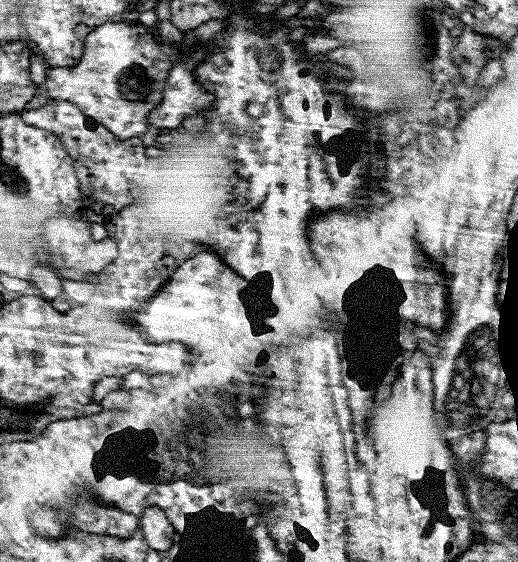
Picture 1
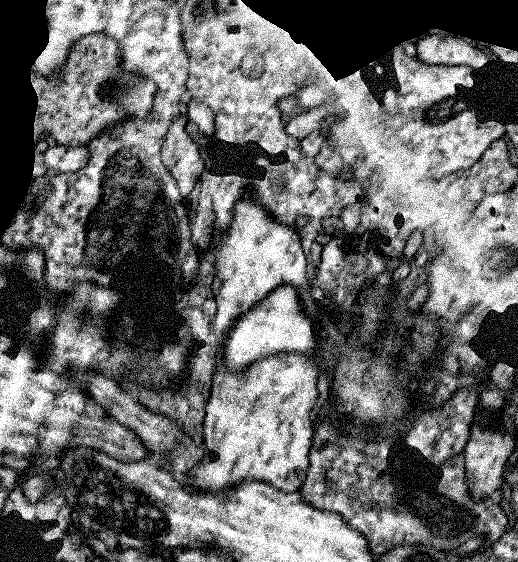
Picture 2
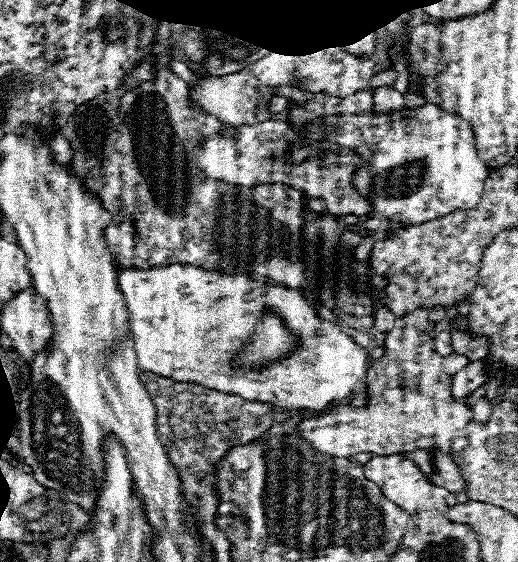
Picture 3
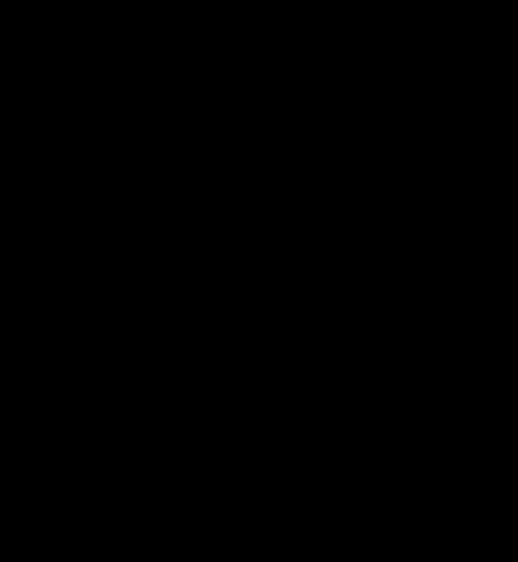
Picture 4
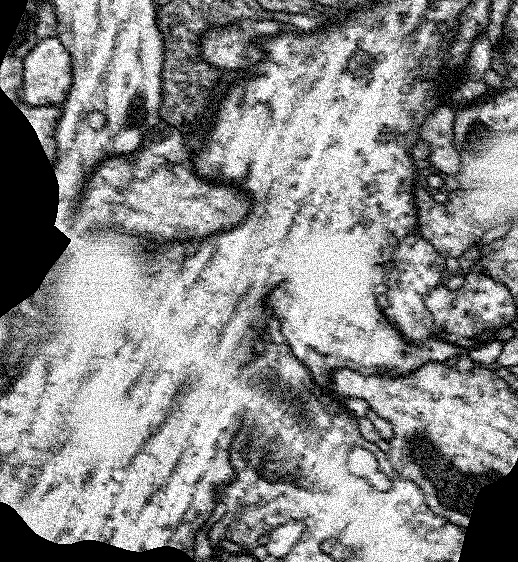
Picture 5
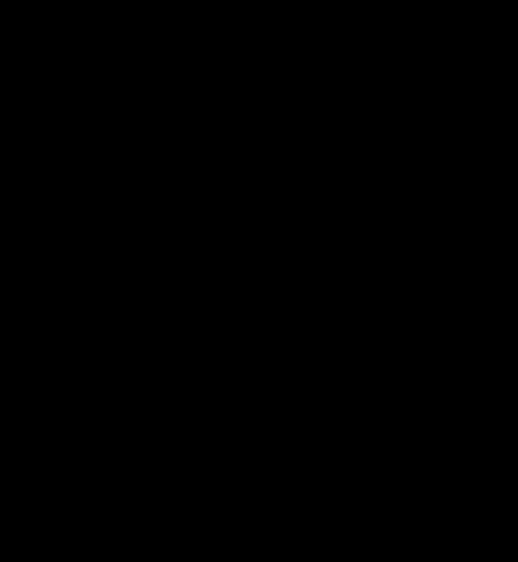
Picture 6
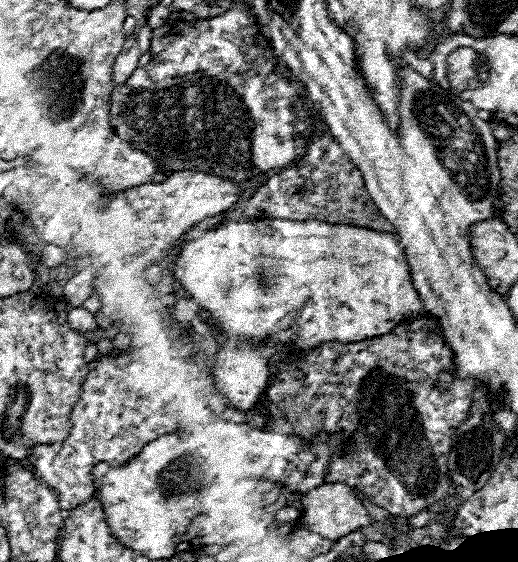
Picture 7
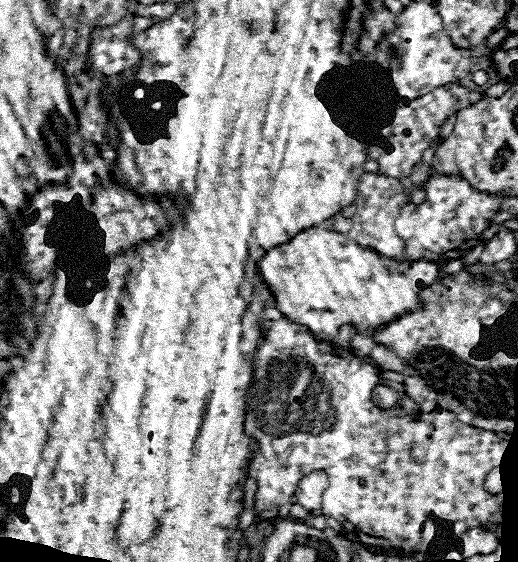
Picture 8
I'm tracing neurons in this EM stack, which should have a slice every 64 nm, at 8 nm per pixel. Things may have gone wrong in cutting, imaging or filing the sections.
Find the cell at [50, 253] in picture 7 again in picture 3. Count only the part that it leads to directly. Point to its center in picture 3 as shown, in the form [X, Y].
[483, 410]

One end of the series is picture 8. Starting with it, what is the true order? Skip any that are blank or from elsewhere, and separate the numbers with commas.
8, 5, 1, 2, 3, 7

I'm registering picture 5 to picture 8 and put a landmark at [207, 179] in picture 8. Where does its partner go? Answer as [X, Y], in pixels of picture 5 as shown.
[266, 192]

